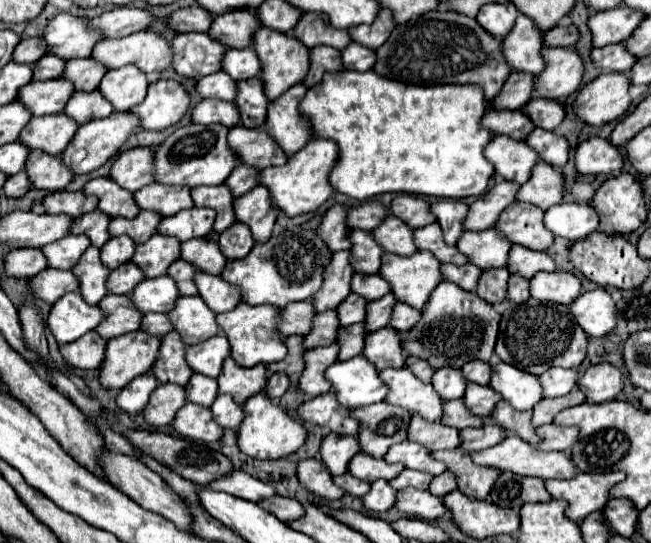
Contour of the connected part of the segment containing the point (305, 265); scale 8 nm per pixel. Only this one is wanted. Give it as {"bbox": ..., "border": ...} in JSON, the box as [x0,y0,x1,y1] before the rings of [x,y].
{"bbox":[223,229,333,309],"border":[[[285,229],[271,235],[265,243],[255,243],[251,253],[245,259],[229,261],[223,279],[241,287],[243,301],[249,305],[275,305],[279,309],[287,307],[287,303],[307,301],[311,299],[323,283],[325,267],[331,263],[333,251],[325,247],[323,239],[313,229]]]}

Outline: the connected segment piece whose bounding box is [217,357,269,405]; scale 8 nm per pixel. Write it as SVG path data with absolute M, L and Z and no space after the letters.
M233 357L225 359L223 373L219 375L219 391L233 395L233 399L243 405L245 399L261 393L265 389L265 379L269 379L269 371L265 365L257 367L241 367Z

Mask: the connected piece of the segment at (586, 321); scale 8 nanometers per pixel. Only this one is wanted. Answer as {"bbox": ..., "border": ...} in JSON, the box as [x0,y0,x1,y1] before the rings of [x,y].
{"bbox":[571,287,617,337],"border":[[[603,287],[579,295],[571,305],[571,313],[591,337],[603,337],[617,325],[615,303]]]}

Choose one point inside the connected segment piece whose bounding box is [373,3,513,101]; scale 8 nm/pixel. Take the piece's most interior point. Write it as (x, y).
(443, 46)

